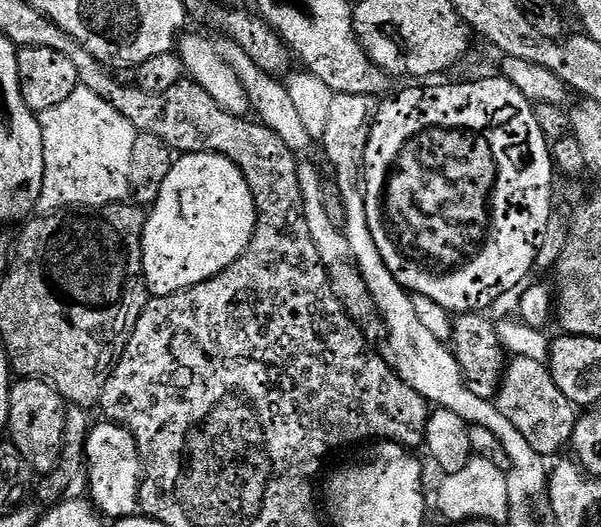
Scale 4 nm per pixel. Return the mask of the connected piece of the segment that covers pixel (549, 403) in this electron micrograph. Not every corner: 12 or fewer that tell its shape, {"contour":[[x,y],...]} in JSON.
{"contour":[[512,357],[497,405],[537,453],[570,447],[577,407]]}

